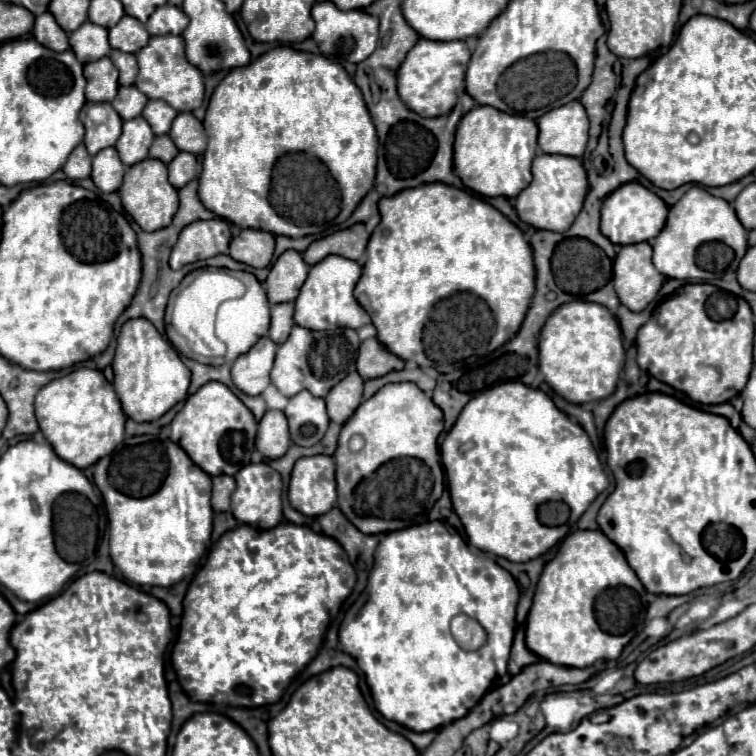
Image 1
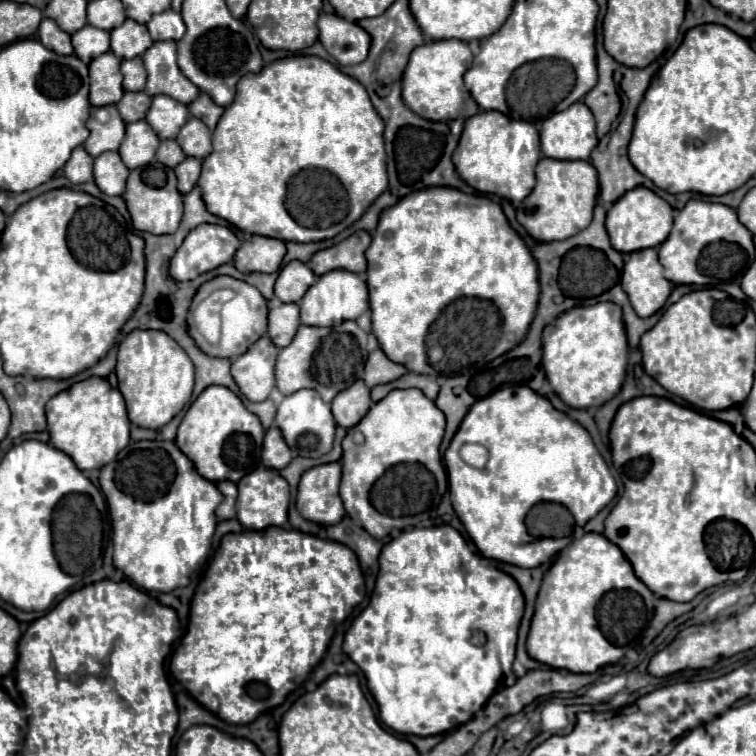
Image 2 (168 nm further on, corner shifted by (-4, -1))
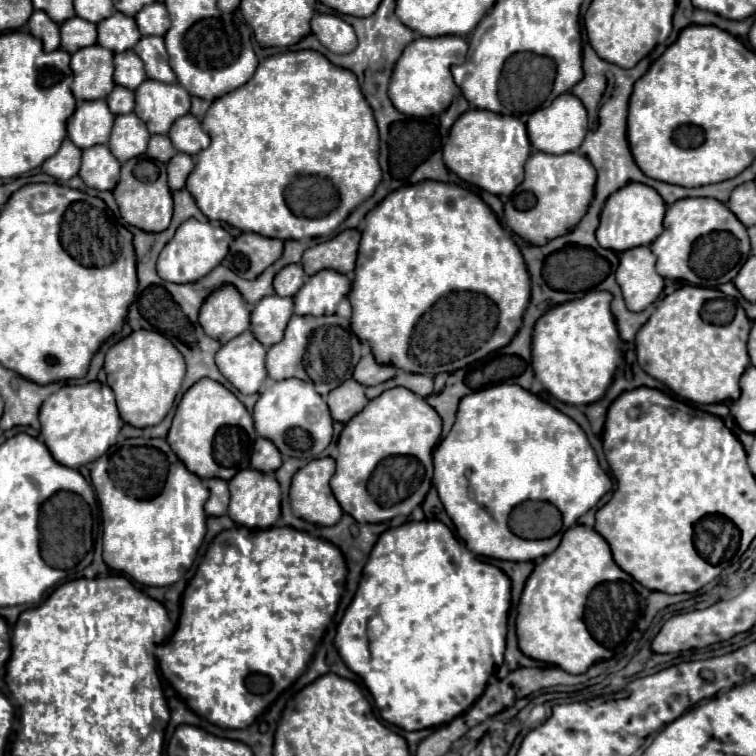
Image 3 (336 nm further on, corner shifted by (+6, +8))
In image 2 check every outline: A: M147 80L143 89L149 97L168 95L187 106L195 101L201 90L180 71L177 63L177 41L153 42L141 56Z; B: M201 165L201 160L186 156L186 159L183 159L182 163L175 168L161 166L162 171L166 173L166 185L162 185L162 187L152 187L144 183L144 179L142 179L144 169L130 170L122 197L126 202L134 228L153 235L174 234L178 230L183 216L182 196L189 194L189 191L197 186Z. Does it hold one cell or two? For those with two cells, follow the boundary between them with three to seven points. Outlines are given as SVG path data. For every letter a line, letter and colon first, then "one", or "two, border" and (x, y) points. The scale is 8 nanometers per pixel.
A: one
B: two, border (173, 168), (173, 173), (176, 177), (176, 187), (182, 195)

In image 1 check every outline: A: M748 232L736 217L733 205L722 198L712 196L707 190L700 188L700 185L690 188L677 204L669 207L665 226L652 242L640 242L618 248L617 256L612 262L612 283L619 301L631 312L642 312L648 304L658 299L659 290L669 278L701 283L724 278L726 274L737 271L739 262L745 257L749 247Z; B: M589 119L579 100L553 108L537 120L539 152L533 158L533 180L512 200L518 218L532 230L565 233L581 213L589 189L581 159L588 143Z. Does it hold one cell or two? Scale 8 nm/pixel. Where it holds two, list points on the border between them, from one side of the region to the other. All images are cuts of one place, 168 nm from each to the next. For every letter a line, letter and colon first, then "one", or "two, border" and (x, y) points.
A: two, border (651, 242), (651, 261), (654, 267), (667, 278)
B: two, border (539, 152), (561, 153), (580, 159)

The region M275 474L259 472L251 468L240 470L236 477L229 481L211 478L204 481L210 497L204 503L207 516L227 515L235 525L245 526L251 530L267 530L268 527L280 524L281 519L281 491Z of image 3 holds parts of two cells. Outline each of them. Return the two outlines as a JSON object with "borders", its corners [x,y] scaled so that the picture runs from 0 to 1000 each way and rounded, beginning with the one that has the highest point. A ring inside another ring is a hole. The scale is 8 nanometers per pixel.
{"borders":[[[[332,619],[317,622],[312,631],[302,636],[304,665],[300,683],[311,694],[324,696],[332,701],[353,701],[354,697],[370,693],[372,649],[364,627],[343,624]]],[[[279,632],[271,635],[270,640],[278,652],[275,663],[270,665],[271,680],[279,684],[300,681],[302,668],[304,665],[302,636]]]]}

